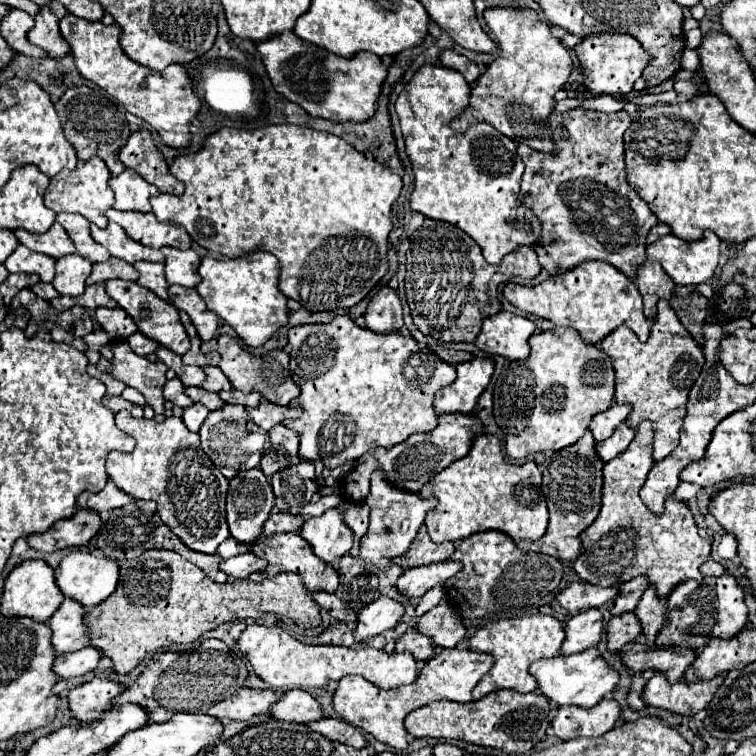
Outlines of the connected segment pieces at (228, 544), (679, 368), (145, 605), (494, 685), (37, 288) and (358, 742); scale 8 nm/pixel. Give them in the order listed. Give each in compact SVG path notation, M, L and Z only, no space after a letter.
M226 539L224 543L220 543L218 547L218 555L222 559L230 559L234 555L240 555L240 553L248 553L252 547L248 547L248 543L236 543L236 539Z
M660 301L658 315L652 323L652 331L646 343L640 343L634 331L618 327L602 341L602 351L614 359L612 363L616 369L616 403L632 403L634 407L626 423L630 427L636 427L640 421L650 419L654 431L653 459L664 459L678 445L678 433L686 417L688 391L704 365L702 349L692 339L692 335L684 331L670 303Z
M152 549L136 559L128 559L120 567L116 591L104 603L86 611L86 621L92 627L92 645L112 659L118 673L130 673L138 663L162 647L194 643L206 631L212 631L222 623L260 617L262 613L290 617L306 629L322 623L318 603L296 573L280 573L260 583L250 579L216 583L208 579L200 567L188 563L174 551Z
M542 613L524 615L524 617L516 617L516 619L498 619L498 621L484 625L470 639L470 649L482 651L482 653L492 653L496 657L496 663L474 687L472 697L480 699L498 689L516 689L520 693L536 691L536 679L532 679L528 667L542 657L560 655L562 643L564 643L564 623L552 615L542 615Z
M36 283L36 285L32 285L32 291L38 295L38 297L42 297L42 299L46 299L46 301L50 301L50 299L54 299L54 297L58 297L58 293L56 293L56 289L52 287L52 283Z
M320 719L320 721L310 723L310 729L322 733L330 741L340 741L340 743L352 745L356 749L368 745L366 737L362 735L362 731L358 727L352 727L350 723L340 721L340 719Z

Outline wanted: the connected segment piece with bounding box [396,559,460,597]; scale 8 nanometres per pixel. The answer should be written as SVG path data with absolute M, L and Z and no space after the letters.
M446 559L444 563L434 563L432 567L410 567L398 579L398 589L406 597L422 597L434 585L446 583L454 573L460 571L460 563Z

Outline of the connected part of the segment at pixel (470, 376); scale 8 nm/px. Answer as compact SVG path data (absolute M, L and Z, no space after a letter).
M474 357L456 365L458 377L452 385L438 389L434 399L436 413L470 413L486 389L490 375L494 371L494 361L490 357Z

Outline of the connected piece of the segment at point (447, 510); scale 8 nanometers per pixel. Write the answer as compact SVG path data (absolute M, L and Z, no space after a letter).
M492 433L478 435L466 457L458 459L456 463L452 463L450 467L446 467L438 475L434 475L420 491L422 497L438 497L438 505L424 519L430 539L434 543L444 543L444 541L456 543L474 533L488 531L488 529L504 531L512 539L532 539L532 541L540 539L548 527L548 509L544 503L540 483L542 483L542 473L540 473L536 461L528 461L524 465L508 463L504 459L500 439L496 435L492 435Z

